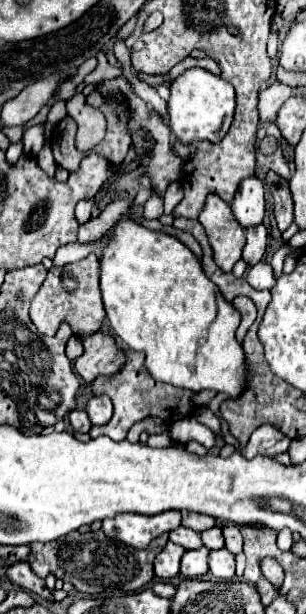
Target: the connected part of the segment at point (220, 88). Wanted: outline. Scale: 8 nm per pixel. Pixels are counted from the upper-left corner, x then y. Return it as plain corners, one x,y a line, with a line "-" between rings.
189,68
171,82
169,90
169,128
181,144
191,144
195,140
221,140
221,136
227,132
231,124
235,110
235,90
229,82
225,82
221,76
211,74
209,70

